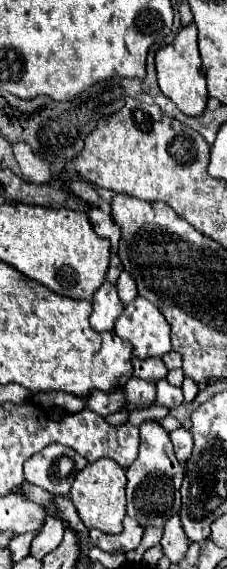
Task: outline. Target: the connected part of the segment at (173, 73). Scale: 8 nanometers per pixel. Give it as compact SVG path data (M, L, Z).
M190 23L188 27L182 27L176 39L160 49L156 53L156 71L158 71L158 85L162 93L184 113L190 117L198 117L206 109L208 91L206 91L206 79L200 63L198 43L196 43L196 25Z

